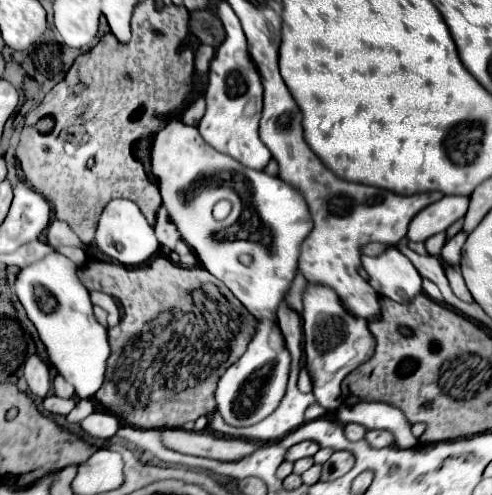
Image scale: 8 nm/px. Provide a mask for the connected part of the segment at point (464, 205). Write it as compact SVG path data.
M443 196L441 200L429 204L419 212L407 230L407 238L411 242L425 242L437 232L445 232L453 222L465 216L469 208L467 196Z

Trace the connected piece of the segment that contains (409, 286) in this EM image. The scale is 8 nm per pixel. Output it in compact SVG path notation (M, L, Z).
M387 248L381 256L363 256L363 268L369 274L371 286L399 304L411 302L421 294L421 276L415 266L397 250Z

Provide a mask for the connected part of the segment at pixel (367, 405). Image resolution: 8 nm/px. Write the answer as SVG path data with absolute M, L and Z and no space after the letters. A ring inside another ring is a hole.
M359 402L355 406L341 406L337 420L341 424L357 422L365 428L383 428L389 432L395 432L395 444L399 448L413 448L419 444L419 440L411 434L411 426L405 420L403 412L395 406L383 404L383 402Z

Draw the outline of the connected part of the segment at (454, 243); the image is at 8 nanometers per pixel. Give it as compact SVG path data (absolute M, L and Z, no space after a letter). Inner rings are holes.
M457 234L457 236L453 236L451 240L447 240L447 244L443 246L443 250L441 250L441 260L443 260L443 264L447 264L447 266L457 266L459 264L459 260L461 260L461 248L463 248L463 244L465 244L465 238L467 238L467 234Z

